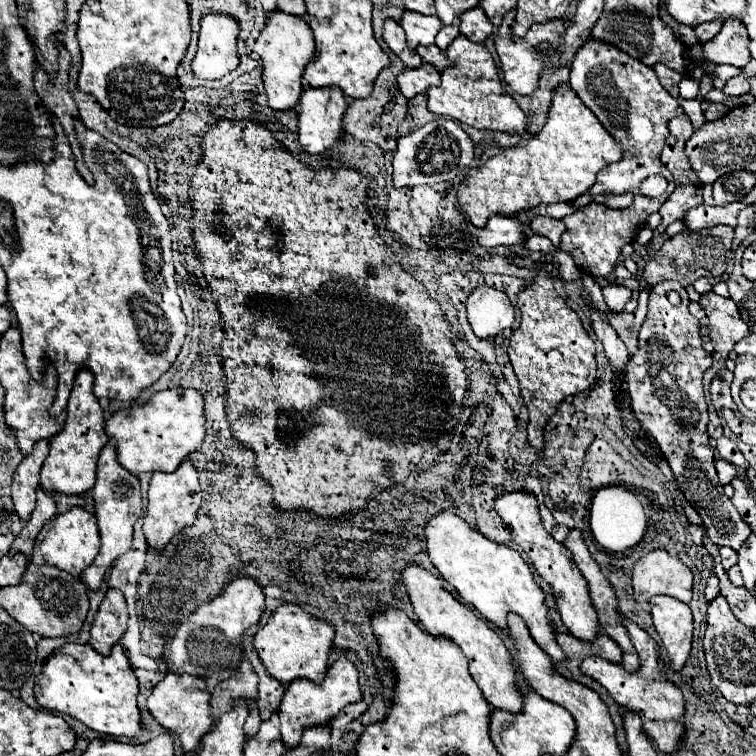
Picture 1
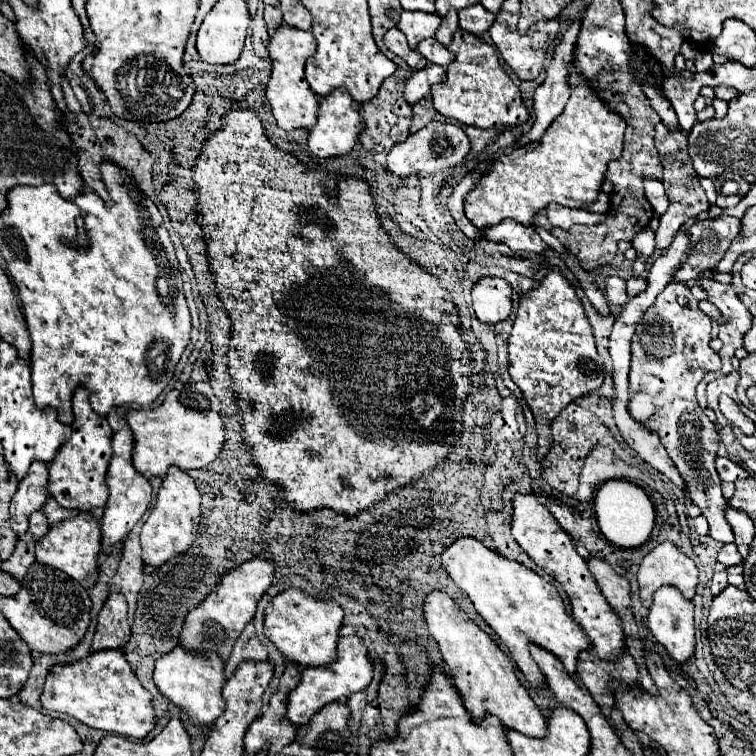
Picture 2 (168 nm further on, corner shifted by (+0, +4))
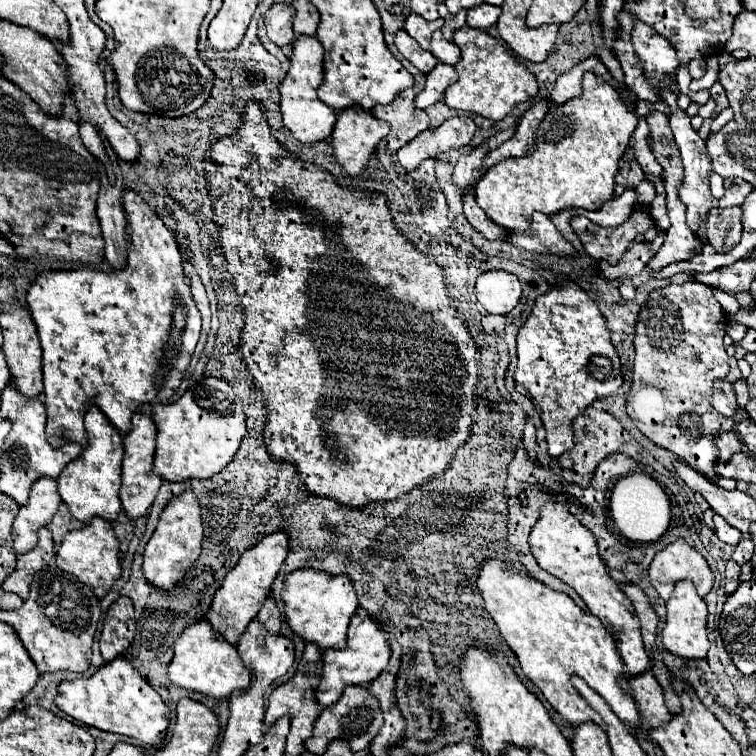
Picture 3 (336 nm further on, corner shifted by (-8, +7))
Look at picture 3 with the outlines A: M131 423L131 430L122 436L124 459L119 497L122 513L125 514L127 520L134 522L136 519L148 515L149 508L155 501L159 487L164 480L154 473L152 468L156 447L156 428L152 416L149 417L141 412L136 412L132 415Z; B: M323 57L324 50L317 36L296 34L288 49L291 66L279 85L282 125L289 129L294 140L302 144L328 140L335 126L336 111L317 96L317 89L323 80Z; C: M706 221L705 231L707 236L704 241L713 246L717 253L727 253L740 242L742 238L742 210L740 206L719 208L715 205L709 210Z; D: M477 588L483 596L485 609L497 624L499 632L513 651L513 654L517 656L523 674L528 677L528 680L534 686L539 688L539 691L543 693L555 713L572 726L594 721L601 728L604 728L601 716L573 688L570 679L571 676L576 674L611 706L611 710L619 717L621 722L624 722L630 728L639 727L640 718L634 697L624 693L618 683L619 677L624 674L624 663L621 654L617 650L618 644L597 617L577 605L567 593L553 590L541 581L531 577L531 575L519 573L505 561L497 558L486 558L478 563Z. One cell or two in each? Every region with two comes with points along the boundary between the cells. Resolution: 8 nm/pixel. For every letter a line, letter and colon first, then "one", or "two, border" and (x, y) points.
A: one
B: one
C: one
D: one

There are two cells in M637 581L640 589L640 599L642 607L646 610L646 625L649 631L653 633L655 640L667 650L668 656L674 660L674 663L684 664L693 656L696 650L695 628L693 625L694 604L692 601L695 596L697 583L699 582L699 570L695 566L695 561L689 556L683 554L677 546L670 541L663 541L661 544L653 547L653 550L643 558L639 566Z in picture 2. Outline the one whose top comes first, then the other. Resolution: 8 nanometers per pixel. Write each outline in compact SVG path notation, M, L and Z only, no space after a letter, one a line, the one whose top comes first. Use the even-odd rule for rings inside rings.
M663 541L643 558L637 581L642 607L648 610L653 605L653 595L661 586L677 587L687 600L694 598L699 582L699 570L695 561L683 554L670 541Z
M661 586L653 595L653 605L646 610L646 625L655 640L667 650L674 663L684 664L696 650L695 628L693 625L694 604L683 597L683 593L673 586Z

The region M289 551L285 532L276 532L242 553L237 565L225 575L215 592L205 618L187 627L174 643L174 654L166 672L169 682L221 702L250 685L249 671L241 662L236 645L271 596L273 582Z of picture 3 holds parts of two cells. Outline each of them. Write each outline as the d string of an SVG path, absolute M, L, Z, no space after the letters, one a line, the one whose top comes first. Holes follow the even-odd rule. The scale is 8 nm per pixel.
M276 532L263 537L251 549L242 553L239 562L230 569L213 596L213 601L205 614L205 620L210 623L213 632L218 633L230 645L238 645L251 620L261 610L265 600L272 594L272 586L283 562L289 554L290 545L285 532Z
M204 618L187 627L174 643L174 654L167 668L169 682L201 693L213 699L228 700L237 690L244 690L250 685L250 674L239 658L236 646L225 642L218 633L213 632L210 623Z

